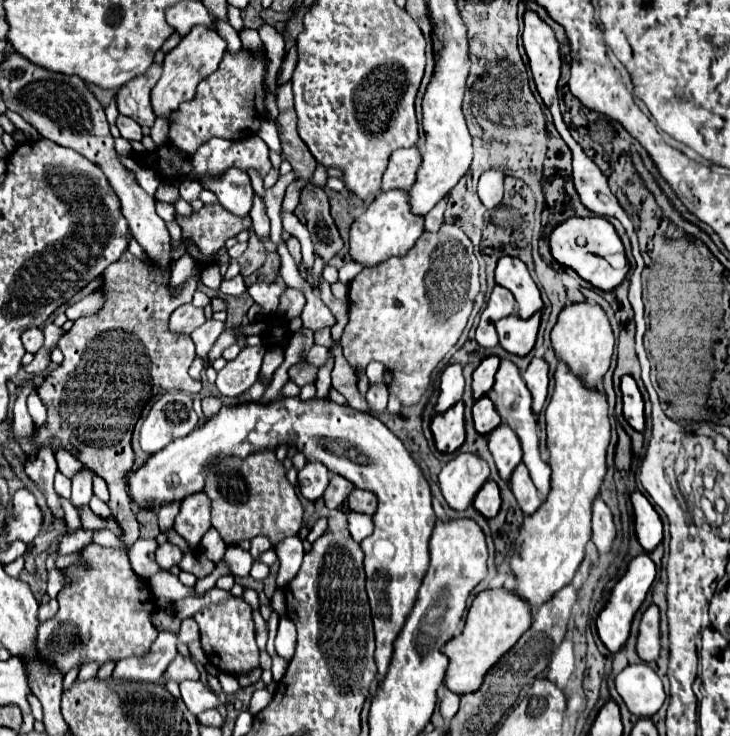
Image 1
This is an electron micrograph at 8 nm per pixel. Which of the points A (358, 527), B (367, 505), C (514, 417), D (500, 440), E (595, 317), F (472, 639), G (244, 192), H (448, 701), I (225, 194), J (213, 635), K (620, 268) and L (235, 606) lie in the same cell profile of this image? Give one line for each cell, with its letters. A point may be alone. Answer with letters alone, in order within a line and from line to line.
A
B
C
D
E
F
G I
H
J L
K

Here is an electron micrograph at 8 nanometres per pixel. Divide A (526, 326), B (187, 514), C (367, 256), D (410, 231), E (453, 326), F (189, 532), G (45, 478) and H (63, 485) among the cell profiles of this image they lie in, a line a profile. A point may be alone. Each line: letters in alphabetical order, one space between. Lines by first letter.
A
B F
C D
E
G
H

